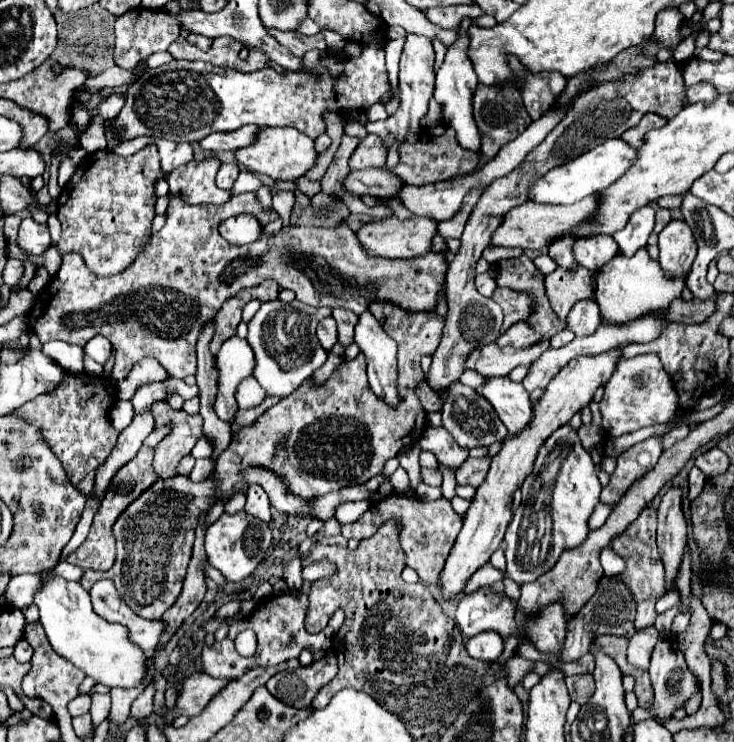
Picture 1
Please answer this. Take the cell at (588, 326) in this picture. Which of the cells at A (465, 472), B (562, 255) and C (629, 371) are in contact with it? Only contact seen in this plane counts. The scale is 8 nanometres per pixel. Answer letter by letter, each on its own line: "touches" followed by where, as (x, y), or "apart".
A: apart
B: apart
C: apart

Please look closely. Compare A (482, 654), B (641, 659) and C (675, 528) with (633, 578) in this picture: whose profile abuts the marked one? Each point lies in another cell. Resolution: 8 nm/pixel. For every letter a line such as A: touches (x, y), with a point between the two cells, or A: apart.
A: apart
B: touches (644, 627)
C: touches (658, 549)

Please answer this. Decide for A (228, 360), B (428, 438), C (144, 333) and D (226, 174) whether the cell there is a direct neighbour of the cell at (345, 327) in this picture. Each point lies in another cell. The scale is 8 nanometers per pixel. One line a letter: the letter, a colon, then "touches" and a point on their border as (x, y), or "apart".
A: apart
B: apart
C: touches (346, 308)
D: apart

